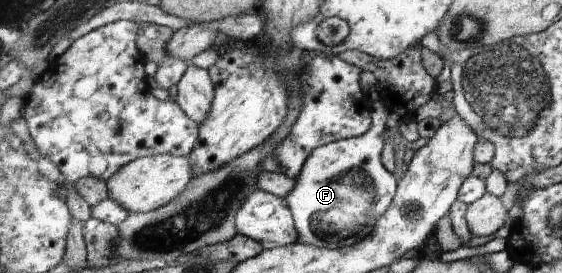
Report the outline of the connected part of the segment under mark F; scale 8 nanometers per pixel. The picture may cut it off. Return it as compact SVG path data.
M376 100L370 131L357 138L317 147L310 154L294 189L284 198L297 229L296 243L335 250L349 242L361 242L373 234L378 220L397 195L397 181L391 171L386 171L381 158L389 111L384 101Z

